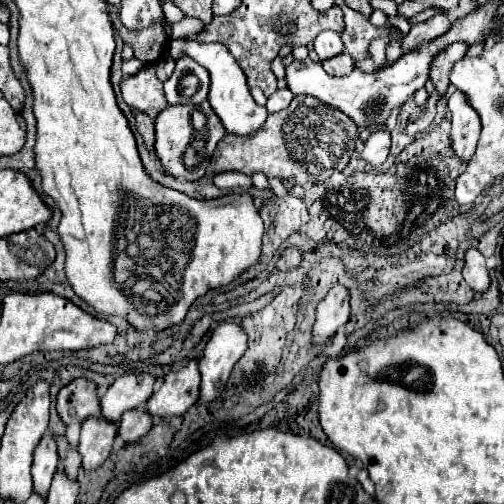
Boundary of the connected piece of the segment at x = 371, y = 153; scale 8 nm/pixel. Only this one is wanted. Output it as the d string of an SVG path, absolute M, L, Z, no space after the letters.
M381 128L381 130L375 130L367 140L365 140L365 148L363 148L363 158L373 164L375 168L381 166L389 154L389 146L391 146L391 134L389 130Z

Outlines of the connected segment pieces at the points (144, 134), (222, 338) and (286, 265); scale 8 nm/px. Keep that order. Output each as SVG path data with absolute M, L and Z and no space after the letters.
M133 112L135 114L135 128L137 128L137 132L141 134L141 138L143 138L143 142L145 142L145 146L153 152L153 142L155 142L155 130L153 130L153 118L149 118L147 114L143 114L143 112Z
M223 322L213 330L199 362L203 378L199 398L201 404L215 400L223 392L227 376L231 374L235 362L243 356L243 350L247 350L247 334L237 324Z
M287 248L287 250L283 250L283 254L277 260L277 268L279 270L293 270L299 266L299 262L301 262L301 252L297 248Z

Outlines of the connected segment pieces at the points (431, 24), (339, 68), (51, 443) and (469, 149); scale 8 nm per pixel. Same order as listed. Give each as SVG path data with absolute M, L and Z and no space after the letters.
M439 12L439 14L435 14L433 18L429 18L427 22L415 24L415 26L411 28L411 32L403 38L403 48L405 48L405 50L417 48L421 40L435 40L435 38L443 36L449 28L451 28L449 16L447 16L445 12Z
M343 52L341 56L333 56L331 60L323 60L321 66L331 76L347 76L353 72L353 60L347 52Z
M47 432L47 436L43 436L43 440L39 442L39 448L35 448L35 456L33 456L31 474L33 474L35 492L39 492L41 496L47 496L53 474L57 472L57 466L59 466L57 444L53 434Z
M459 90L449 98L447 108L449 108L449 114L451 114L451 122L453 122L453 128L451 128L453 150L467 164L471 154L475 152L479 132L481 132L479 114L471 108L467 96Z

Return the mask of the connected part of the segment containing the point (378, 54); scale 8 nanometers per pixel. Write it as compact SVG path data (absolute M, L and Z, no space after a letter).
M391 26L387 34L381 34L381 36L377 36L377 38L371 40L371 44L369 44L369 48L367 48L367 54L369 54L371 62L375 64L375 68L381 68L381 66L383 66L385 50L387 50L387 46L389 46L389 42L391 42L391 34L393 34L393 32L395 32L395 28Z

